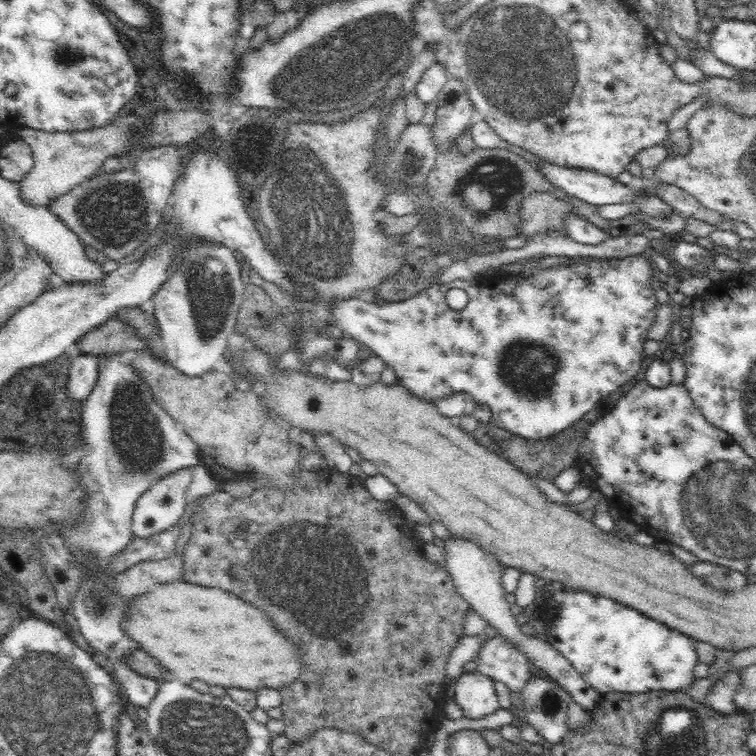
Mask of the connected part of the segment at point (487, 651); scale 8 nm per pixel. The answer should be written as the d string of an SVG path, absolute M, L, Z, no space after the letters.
M501 636L484 640L475 658L476 670L494 682L504 683L512 695L520 695L532 676L528 658Z

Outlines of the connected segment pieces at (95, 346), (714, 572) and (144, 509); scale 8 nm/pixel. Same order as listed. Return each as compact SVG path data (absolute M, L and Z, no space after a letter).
M117 317L108 319L91 332L84 334L77 342L79 354L121 354L126 350L142 351L147 348L136 331Z
M698 561L694 563L694 566L690 565L689 570L696 578L702 578L710 586L718 590L726 590L726 592L736 592L738 588L746 584L747 575L745 573L722 565L714 565L708 561Z
M178 469L171 472L160 480L154 482L154 485L143 492L136 501L135 509L131 522L132 534L136 538L150 538L152 534L158 534L168 530L181 519L185 506L185 494L192 482L193 469Z

